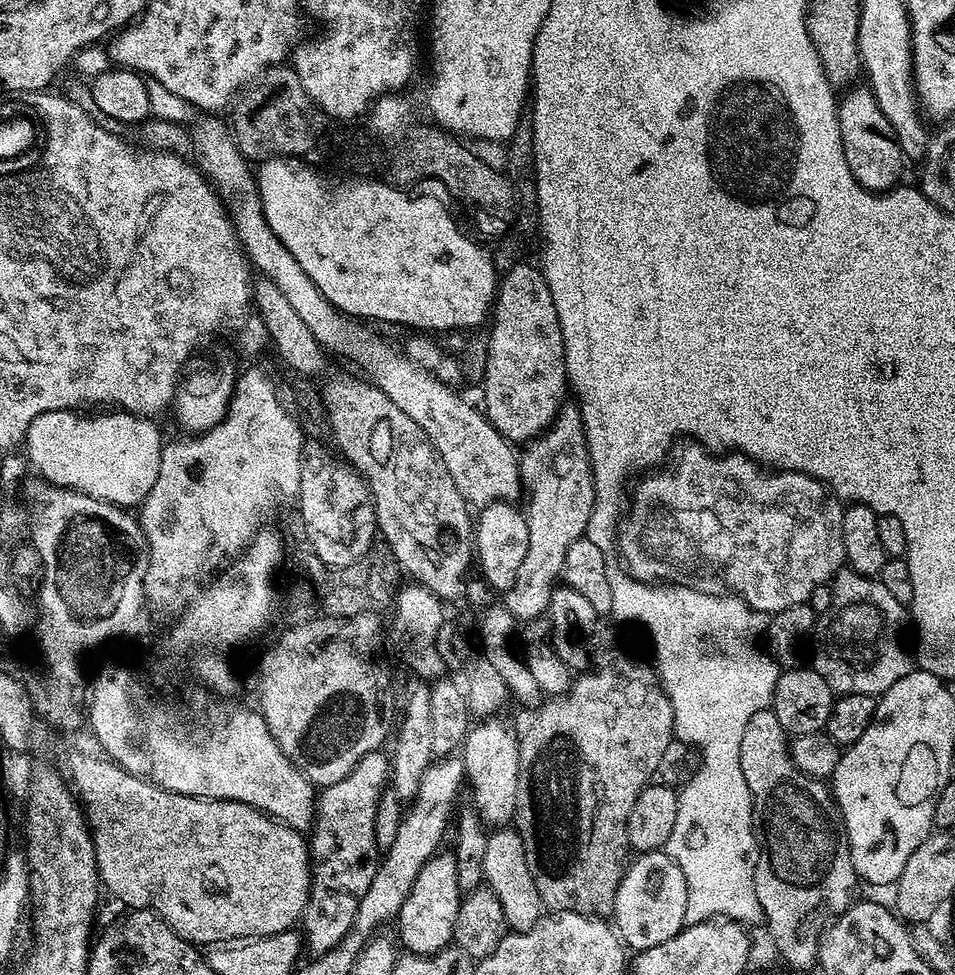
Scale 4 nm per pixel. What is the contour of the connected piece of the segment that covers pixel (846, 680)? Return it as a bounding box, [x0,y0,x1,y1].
[810,570,914,698]

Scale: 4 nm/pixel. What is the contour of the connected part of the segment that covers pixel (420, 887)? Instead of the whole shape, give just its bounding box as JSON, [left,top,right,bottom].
[398,850,462,956]

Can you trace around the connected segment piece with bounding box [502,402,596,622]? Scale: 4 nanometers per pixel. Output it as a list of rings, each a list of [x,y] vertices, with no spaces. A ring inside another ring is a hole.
[[[568,402],[565,403],[564,407],[560,409],[560,413],[556,415],[555,420],[552,421],[547,430],[536,437],[534,440],[527,441],[525,445],[526,450],[519,455],[520,461],[520,479],[523,487],[525,488],[526,500],[528,496],[528,508],[526,507],[525,516],[527,518],[527,550],[526,557],[522,560],[522,564],[518,570],[518,574],[514,581],[514,585],[511,585],[504,593],[502,597],[502,603],[504,608],[510,610],[517,618],[517,621],[527,622],[534,619],[539,619],[543,617],[548,610],[549,602],[553,596],[553,590],[558,586],[561,574],[563,573],[566,552],[569,550],[570,546],[581,539],[588,529],[588,524],[590,520],[590,514],[593,513],[593,506],[596,504],[596,490],[595,484],[593,482],[593,472],[592,472],[592,463],[589,460],[589,450],[586,446],[586,438],[584,437],[584,427],[580,421],[580,409],[575,403]]]

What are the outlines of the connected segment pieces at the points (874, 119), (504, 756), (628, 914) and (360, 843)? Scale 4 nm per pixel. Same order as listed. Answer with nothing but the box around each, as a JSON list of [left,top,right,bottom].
[[836,86,906,192],[462,718,522,826],[614,851,686,950],[302,751,390,954]]

